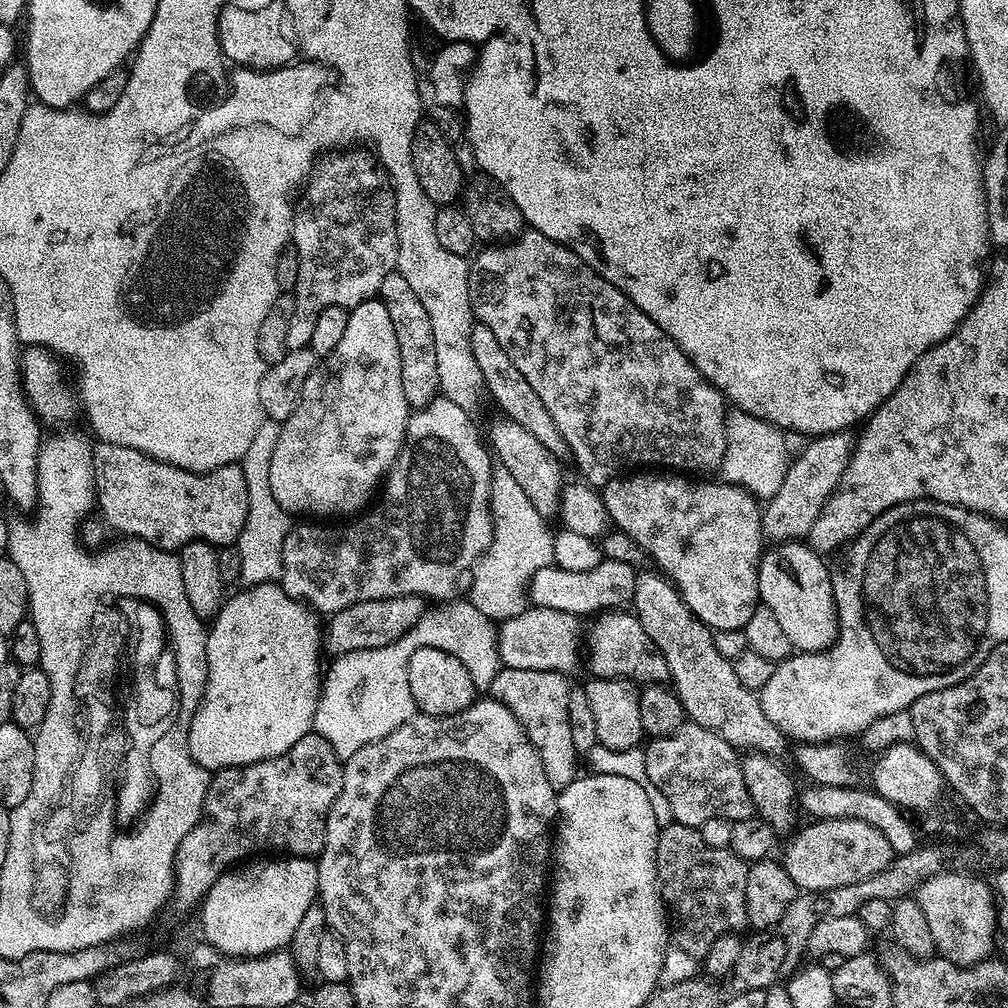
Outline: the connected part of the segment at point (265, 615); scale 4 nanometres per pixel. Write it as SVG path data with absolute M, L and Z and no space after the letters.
M260 582L260 583L264 583L264 584L256 584L256 585L254 585L254 586L253 586L253 588L244 588L244 587L241 587L241 588L240 588L240 589L239 589L239 590L236 590L236 591L240 591L240 590L241 590L241 592L236 592L236 593L234 593L234 594L233 594L233 596L232 596L232 593L231 593L231 595L229 595L229 596L228 596L228 597L227 597L227 599L225 599L225 601L224 601L224 603L223 603L223 604L221 604L221 606L220 606L220 611L219 611L219 612L217 612L217 613L216 613L216 615L215 615L215 617L214 617L214 619L213 619L213 620L212 620L212 621L211 621L211 624L210 624L210 627L209 627L209 628L208 628L208 629L207 629L207 634L208 634L208 641L207 641L207 642L206 642L206 658L207 658L207 659L208 659L208 680L207 680L207 682L205 682L205 683L204 683L204 697L202 697L202 699L201 699L201 700L200 700L200 704L199 704L199 706L197 706L197 707L196 707L196 713L194 713L194 714L193 714L193 716L192 716L192 721L191 721L191 722L190 722L190 726L189 726L189 727L188 727L188 749L189 749L189 750L190 750L190 754L191 754L191 755L192 755L192 757L193 757L193 758L194 758L194 762L195 762L195 763L196 763L196 764L198 764L198 765L200 765L200 767L201 767L201 768L206 768L206 769L209 769L209 770L219 770L219 769L221 769L221 768L243 768L243 767L244 767L244 765L245 765L245 764L257 764L257 762L258 762L258 761L259 761L259 760L272 760L272 759L274 759L274 757L275 757L275 756L281 756L281 755L282 755L282 754L286 754L286 753L287 753L287 752L288 752L288 751L289 751L289 750L290 750L290 746L294 746L294 742L298 742L298 741L299 741L299 740L300 740L300 739L302 739L302 738L303 738L303 736L306 736L306 735L309 735L309 733L311 733L311 732L312 732L312 731L313 731L313 728L314 728L314 714L315 714L315 713L316 713L316 707L317 707L317 706L318 706L318 702L319 702L319 701L320 701L320 694L321 694L321 691L322 691L322 668L321 668L321 672L320 672L320 652L321 652L321 656L322 656L322 620L321 620L321 617L320 617L320 616L319 616L319 615L317 615L317 613L316 613L316 612L315 612L315 611L313 611L313 609L312 609L312 608L311 608L311 607L309 607L309 605L308 605L308 604L306 604L306 603L305 603L305 602L304 602L304 601L302 601L302 600L297 600L297 599L296 599L296 597L294 597L294 596L291 596L291 594L289 594L289 592L285 592L285 591L284 591L284 589L283 589L283 588L281 588L281 587L280 587L280 585L279 585L279 583L276 583L276 582Z

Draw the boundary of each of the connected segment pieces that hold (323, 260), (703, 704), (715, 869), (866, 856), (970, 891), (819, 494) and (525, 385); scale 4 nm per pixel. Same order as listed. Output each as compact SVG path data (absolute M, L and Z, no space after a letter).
M354 149L333 151L336 153L325 155L312 168L303 189L304 198L301 202L299 199L293 213L290 244L298 250L298 282L294 289L294 318L286 333L286 346L290 350L308 347L310 334L314 334L314 318L318 318L326 306L342 306L350 310L356 304L371 300L379 293L382 278L396 271L400 249L396 229L396 192L383 163L371 151Z
M657 575L635 577L636 592L630 598L630 604L633 604L631 607L642 630L650 634L650 642L654 642L666 658L670 684L682 702L685 717L691 723L718 734L718 738L732 748L779 757L786 745L786 737L774 722L770 722L770 718L766 718L759 695L746 690L746 686L738 682L732 661L722 658L718 646L714 646L713 629L688 609L672 580Z
M675 822L661 827L656 839L656 883L660 890L660 899L663 900L666 909L670 940L675 947L686 950L686 954L702 958L708 953L710 946L714 946L714 942L718 942L718 938L743 933L743 928L747 929L749 927L748 915L746 914L746 874L748 873L748 866L749 861L738 858L738 854L734 854L731 848L719 848L718 846L708 845L702 838L698 828L691 828L685 824L677 824Z
M838 818L808 822L802 828L795 833L796 838L782 855L782 863L786 874L794 878L797 889L806 892L834 890L834 886L850 886L854 882L874 878L874 874L882 874L894 858L890 842L886 842L886 834L870 826L870 822Z
M953 870L943 872L934 878L930 878L914 894L914 898L922 906L922 914L926 914L926 923L930 925L930 931L934 938L934 946L937 953L943 959L955 964L978 964L993 955L992 947L998 939L998 897L993 885L976 876L971 876L968 870Z
M847 431L831 432L807 441L804 453L787 465L782 486L763 505L760 518L760 531L768 542L796 542L815 526L821 519L832 491L839 484L842 474L852 457L854 440Z
M479 322L473 323L470 351L474 354L474 362L478 362L478 370L482 370L487 395L489 397L492 395L493 402L505 412L503 415L525 428L533 438L538 438L538 442L542 442L542 446L546 446L546 450L550 450L557 460L567 461L570 453L567 442L562 438L562 430L558 430L554 418L550 418L550 410L546 410L546 405L542 403L542 398L538 398L538 393L530 387L530 382L526 382L526 378L518 374L518 366L510 362L506 350L502 350L498 342L498 337L490 331L490 326Z

